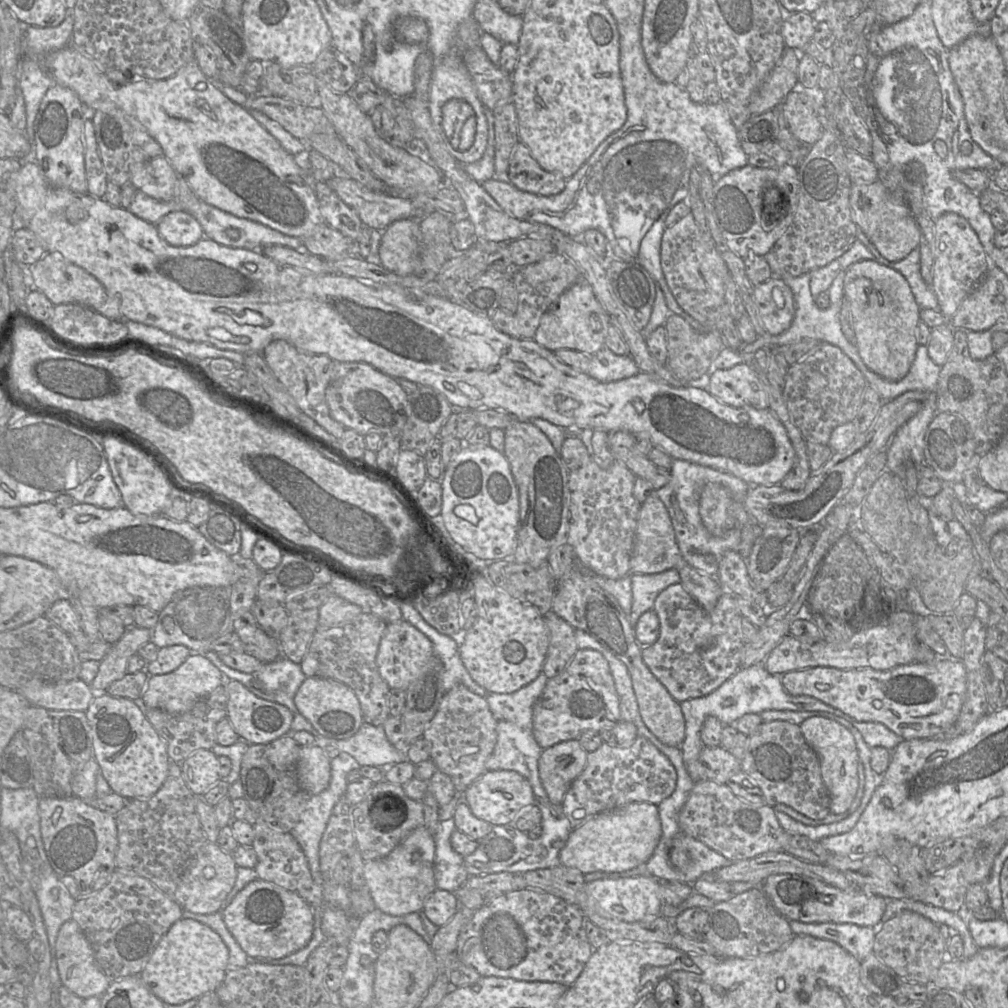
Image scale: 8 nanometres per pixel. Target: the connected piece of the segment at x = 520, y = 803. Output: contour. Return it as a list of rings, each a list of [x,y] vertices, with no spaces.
[[[490,770],[478,777],[463,793],[472,814],[492,826],[512,823],[528,806],[534,803],[529,782],[513,770]]]

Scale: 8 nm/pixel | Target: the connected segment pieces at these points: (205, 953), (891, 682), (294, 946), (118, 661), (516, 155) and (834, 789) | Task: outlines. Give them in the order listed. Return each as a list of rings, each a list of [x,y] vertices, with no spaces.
[[[181,918],[161,938],[139,976],[165,1005],[180,1005],[215,992],[229,969],[228,959],[228,948],[214,930],[194,919]]]
[[[943,657],[932,662],[913,662],[880,671],[869,667],[840,670],[831,667],[812,667],[790,671],[780,676],[786,692],[792,696],[810,696],[842,711],[859,722],[879,722],[903,738],[938,738],[956,721],[966,697],[967,677],[964,663]]]
[[[258,878],[240,890],[222,914],[229,932],[243,951],[253,958],[288,956],[307,945],[313,933],[312,907],[297,893]]]
[[[136,625],[128,627],[120,640],[100,661],[99,671],[90,685],[93,692],[106,693],[107,688],[127,674],[129,659],[137,654],[139,648],[151,640],[151,630]]]
[[[518,142],[510,156],[505,179],[517,189],[540,196],[552,196],[563,191],[566,179],[543,170],[530,150]]]
[[[810,717],[799,726],[805,740],[818,756],[822,780],[830,795],[830,812],[844,813],[852,804],[859,786],[860,759],[853,735],[844,726],[823,717]]]

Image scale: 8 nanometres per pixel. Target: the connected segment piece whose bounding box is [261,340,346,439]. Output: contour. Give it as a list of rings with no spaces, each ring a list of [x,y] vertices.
[[[285,340],[272,341],[261,354],[267,366],[294,399],[301,412],[313,419],[329,434],[341,439],[346,428],[331,417],[325,399],[326,389],[330,383],[330,364],[333,360],[327,355],[300,352]]]

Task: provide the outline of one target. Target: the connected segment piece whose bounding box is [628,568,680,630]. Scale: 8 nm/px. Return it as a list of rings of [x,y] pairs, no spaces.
[[[675,568],[653,574],[632,573],[629,575],[632,600],[628,619],[634,630],[640,615],[653,608],[654,601],[662,590],[672,584],[679,583],[680,575]]]

